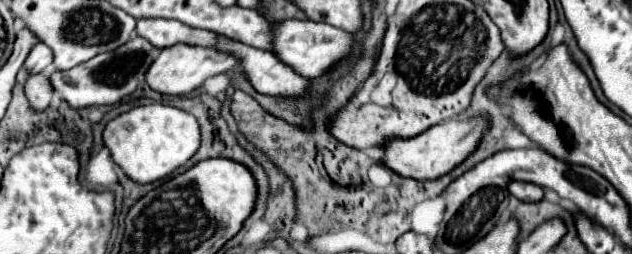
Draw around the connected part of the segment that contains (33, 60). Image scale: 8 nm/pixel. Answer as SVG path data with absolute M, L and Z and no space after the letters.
M39 43L39 45L35 45L33 53L27 57L25 67L27 67L29 73L41 73L41 71L45 71L51 63L53 63L53 51L51 51L47 45Z

